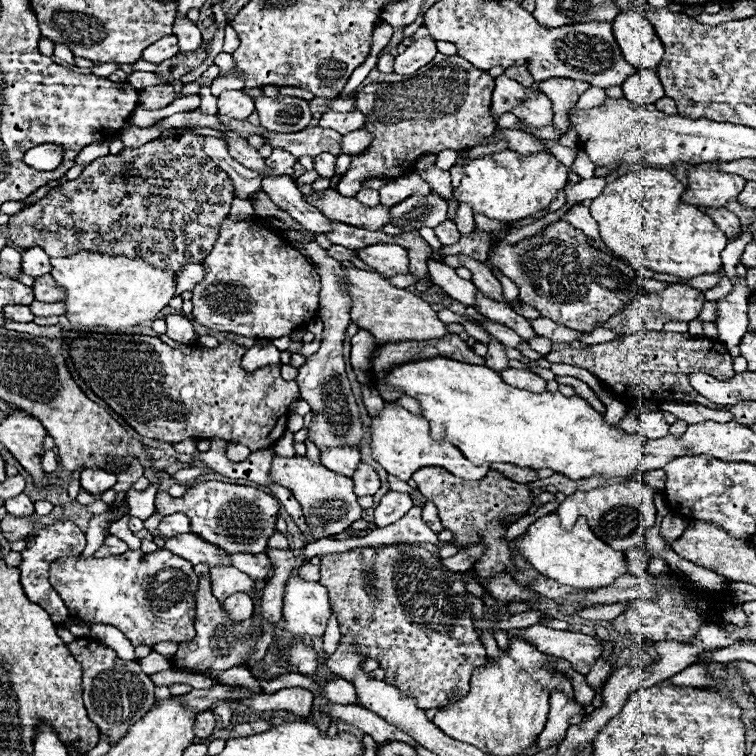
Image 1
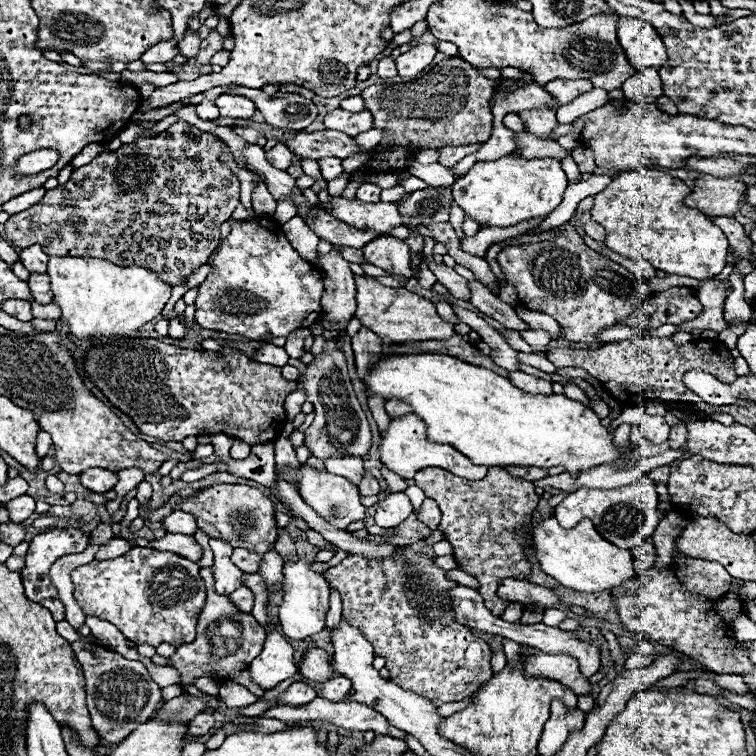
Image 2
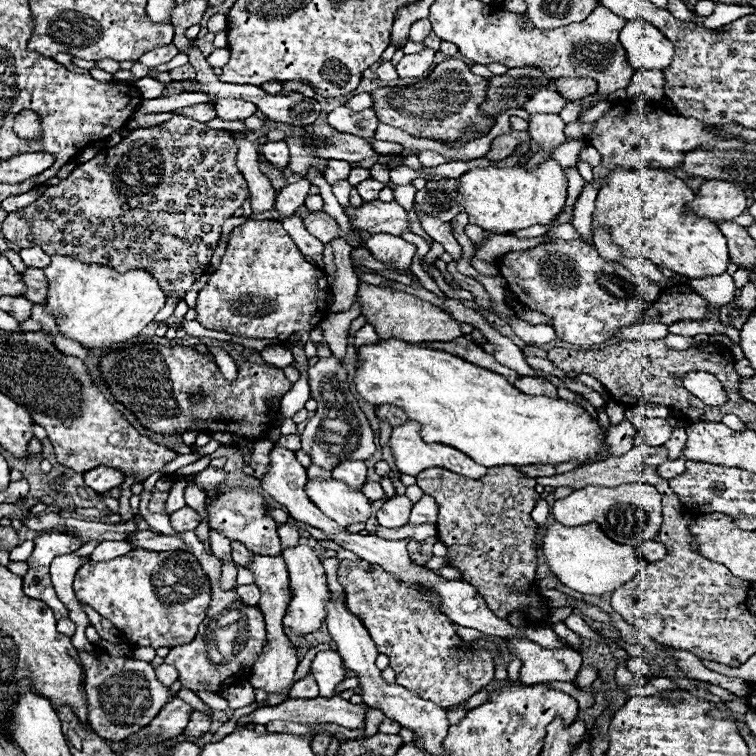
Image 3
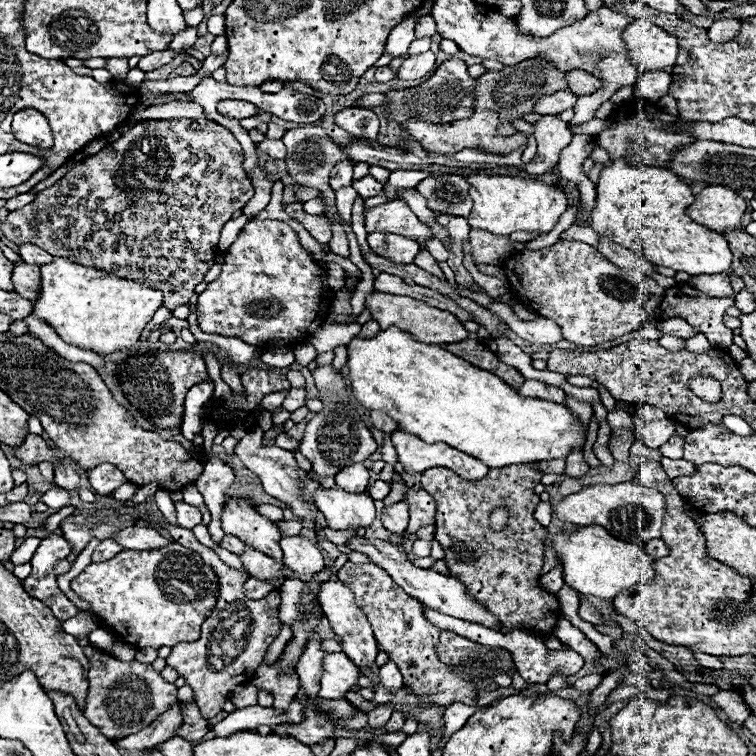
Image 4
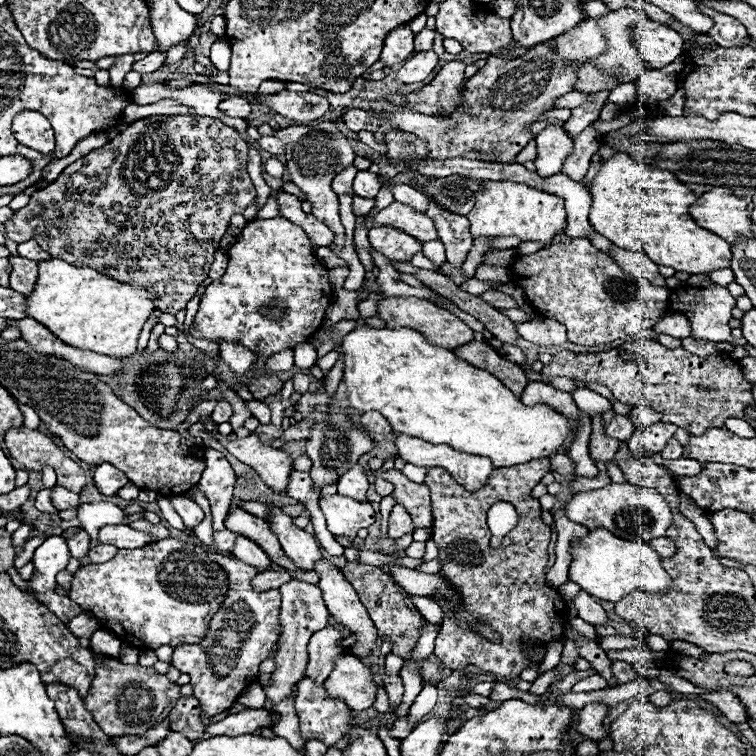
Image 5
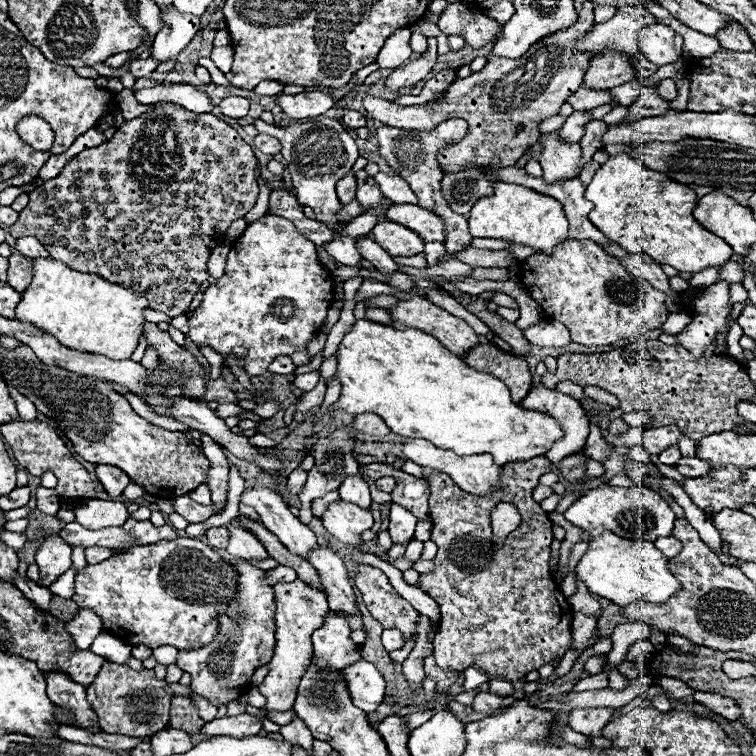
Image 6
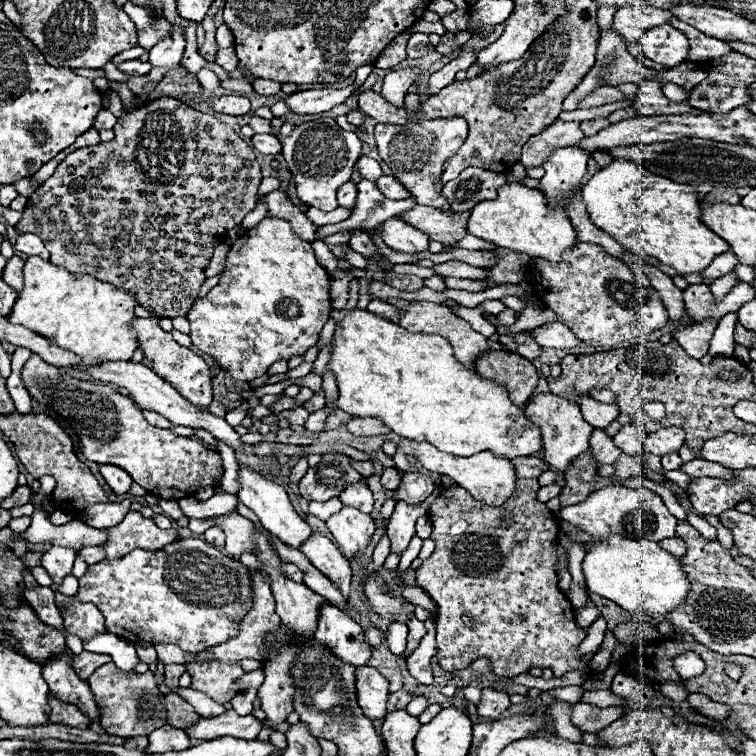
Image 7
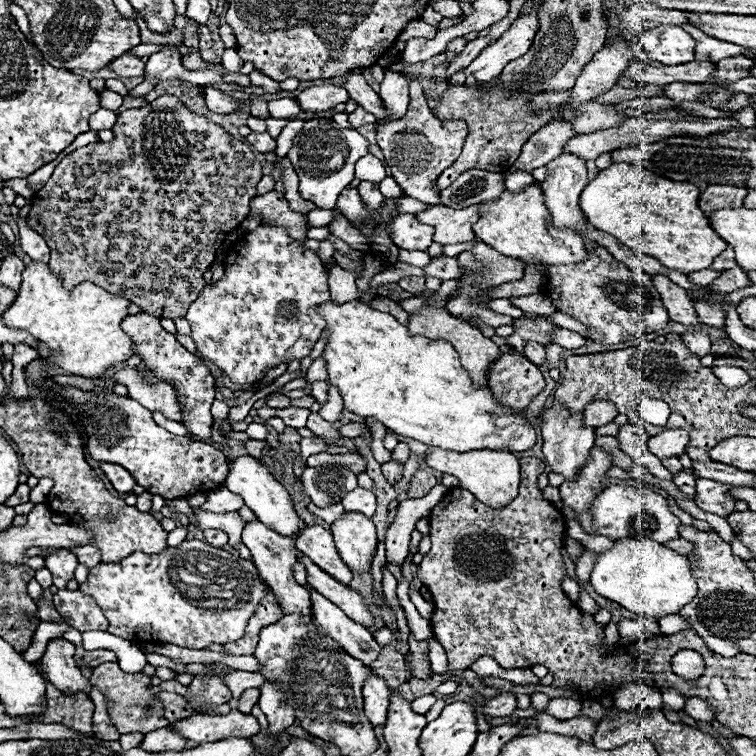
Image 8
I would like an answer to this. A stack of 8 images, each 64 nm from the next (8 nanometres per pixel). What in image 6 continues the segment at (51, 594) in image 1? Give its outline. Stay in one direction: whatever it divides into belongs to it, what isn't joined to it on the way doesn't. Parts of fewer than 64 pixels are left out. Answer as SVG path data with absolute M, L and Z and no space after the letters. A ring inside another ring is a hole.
M58 534L48 536L36 552L36 564L40 568L38 586L48 588L60 574L64 574L72 566L70 556L72 556L70 546ZM52 596L52 600L50 600L50 612L62 622L72 620L78 614L78 610L80 610L80 606L74 600L66 600L60 596Z

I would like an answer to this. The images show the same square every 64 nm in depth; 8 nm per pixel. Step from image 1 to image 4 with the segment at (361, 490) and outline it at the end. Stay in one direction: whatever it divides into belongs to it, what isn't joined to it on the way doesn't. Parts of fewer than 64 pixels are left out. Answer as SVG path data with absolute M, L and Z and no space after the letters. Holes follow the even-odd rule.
M376 480L374 484L368 484L368 490L366 490L374 500L384 500L390 492L390 484L382 482L382 480Z

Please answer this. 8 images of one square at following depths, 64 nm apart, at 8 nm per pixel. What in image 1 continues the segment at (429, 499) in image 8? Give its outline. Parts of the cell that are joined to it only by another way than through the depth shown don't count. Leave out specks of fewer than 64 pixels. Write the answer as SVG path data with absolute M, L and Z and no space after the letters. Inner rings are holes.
M386 492L380 500L380 504L376 506L374 512L374 522L378 526L390 526L394 522L398 522L410 508L414 506L412 498L404 492Z

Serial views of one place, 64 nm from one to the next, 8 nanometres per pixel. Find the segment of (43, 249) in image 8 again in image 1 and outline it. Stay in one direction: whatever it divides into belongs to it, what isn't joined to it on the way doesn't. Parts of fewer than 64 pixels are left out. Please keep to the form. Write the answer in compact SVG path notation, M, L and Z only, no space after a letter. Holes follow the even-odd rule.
M38 246L28 248L22 254L22 270L24 270L24 274L28 274L32 278L40 278L44 274L50 274L52 272L50 256L42 248L38 248Z

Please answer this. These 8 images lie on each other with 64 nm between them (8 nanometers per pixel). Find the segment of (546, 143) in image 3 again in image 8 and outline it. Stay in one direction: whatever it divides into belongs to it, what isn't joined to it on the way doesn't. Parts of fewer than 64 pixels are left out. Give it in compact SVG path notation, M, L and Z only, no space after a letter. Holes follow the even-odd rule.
M562 152L558 158L548 162L546 180L540 188L546 196L546 206L560 228L572 228L576 234L584 228L584 216L580 212L578 196L588 184L584 160L576 154Z

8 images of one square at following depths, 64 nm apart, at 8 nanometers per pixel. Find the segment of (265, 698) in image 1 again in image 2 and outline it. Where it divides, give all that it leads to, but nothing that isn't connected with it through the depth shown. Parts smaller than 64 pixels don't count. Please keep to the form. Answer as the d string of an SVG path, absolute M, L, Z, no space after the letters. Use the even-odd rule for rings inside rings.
M222 682L218 696L224 700L224 704L228 708L246 708L246 706L256 704L258 700L262 700L262 698L252 694L248 688L244 688L240 684L234 684L234 682ZM298 682L298 684L292 684L292 686L288 686L282 694L280 694L280 698L278 698L278 702L274 704L274 706L306 706L308 702L312 702L316 698L316 692L310 688L310 686L306 686L306 684L302 684L302 682Z

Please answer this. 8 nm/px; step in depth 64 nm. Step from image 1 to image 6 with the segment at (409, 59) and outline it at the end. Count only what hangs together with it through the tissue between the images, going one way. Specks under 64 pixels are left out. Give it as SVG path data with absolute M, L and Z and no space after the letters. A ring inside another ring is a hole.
M435 37L427 39L428 49L424 54L420 54L420 58L416 58L414 62L408 62L406 66L396 68L388 78L386 78L386 88L390 90L400 90L406 86L412 86L420 80L424 80L424 76L434 68L438 60L437 40Z

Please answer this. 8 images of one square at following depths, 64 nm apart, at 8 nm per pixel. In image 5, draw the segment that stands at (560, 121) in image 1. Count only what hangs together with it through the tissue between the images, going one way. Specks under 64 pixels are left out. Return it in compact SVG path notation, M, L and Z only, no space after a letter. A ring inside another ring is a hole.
M580 66L576 70L576 82L574 82L574 90L580 90L584 94L594 94L600 90L612 90L612 86L618 86L620 80L600 74L600 70L596 70L594 66Z

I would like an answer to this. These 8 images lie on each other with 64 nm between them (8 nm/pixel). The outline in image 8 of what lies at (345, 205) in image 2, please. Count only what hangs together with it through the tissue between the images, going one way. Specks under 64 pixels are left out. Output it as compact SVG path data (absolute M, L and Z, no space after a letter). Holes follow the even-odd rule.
M428 206L424 212L416 214L418 222L434 228L434 242L460 244L474 240L472 224L476 222L478 206L468 206L464 210L452 210L448 206Z

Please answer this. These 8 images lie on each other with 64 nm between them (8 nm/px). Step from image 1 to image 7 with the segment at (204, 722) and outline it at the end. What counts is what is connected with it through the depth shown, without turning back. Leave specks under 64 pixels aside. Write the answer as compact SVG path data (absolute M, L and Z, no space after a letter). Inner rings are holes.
M168 694L164 698L164 702L168 708L168 724L170 726L184 730L184 728L194 726L200 720L200 716L194 712L194 708L184 698L180 698L178 694Z

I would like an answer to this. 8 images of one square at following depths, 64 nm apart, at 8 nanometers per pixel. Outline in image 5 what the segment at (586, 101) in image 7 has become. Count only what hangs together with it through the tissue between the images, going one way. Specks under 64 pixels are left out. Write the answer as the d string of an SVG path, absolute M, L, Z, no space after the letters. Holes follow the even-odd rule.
M572 90L572 92L556 98L556 100L554 100L554 108L576 108L576 106L584 104L586 100L588 100L588 94L582 94L582 92Z

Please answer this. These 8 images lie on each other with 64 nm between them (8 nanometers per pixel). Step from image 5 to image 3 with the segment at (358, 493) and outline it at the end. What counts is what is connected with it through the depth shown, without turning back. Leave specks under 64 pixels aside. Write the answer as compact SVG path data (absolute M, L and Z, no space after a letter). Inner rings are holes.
M344 460L332 468L332 476L348 482L348 486L354 486L360 490L360 486L366 480L366 464L362 460Z

